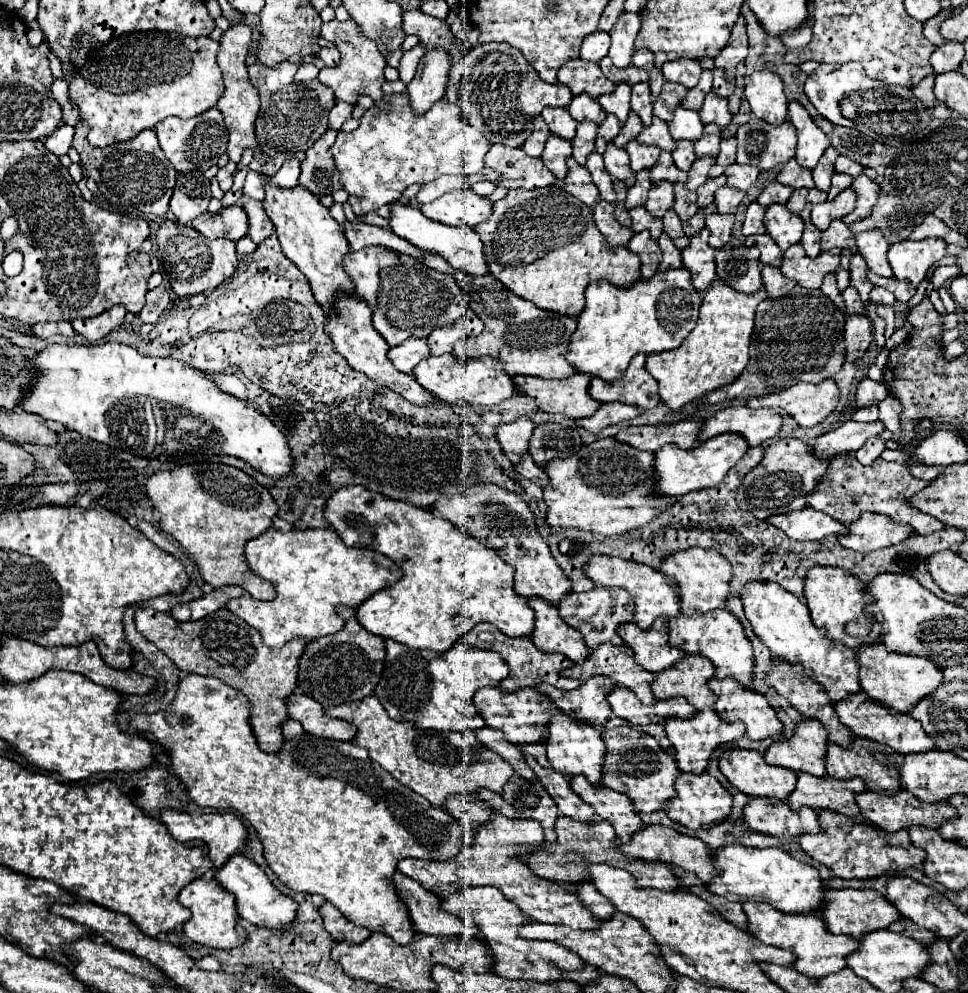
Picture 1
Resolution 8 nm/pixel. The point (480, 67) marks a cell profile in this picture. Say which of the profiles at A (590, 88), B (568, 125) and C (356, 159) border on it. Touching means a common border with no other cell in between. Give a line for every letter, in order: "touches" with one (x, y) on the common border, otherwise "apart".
A: touches (566, 85)
B: touches (552, 106)
C: touches (468, 121)

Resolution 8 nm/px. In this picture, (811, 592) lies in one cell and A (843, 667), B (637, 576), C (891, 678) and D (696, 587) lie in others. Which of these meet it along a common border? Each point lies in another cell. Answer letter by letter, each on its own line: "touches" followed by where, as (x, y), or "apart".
A: touches (824, 629)
B: apart
C: touches (867, 644)
D: apart

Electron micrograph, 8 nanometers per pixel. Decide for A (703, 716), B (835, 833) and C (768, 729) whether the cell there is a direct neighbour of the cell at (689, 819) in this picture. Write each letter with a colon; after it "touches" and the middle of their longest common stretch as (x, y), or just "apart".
A: touches (692, 772)
B: apart
C: apart

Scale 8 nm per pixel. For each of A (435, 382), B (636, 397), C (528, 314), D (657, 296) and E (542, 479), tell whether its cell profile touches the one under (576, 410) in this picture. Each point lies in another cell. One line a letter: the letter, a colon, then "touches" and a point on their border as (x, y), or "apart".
A: touches (514, 384)
B: touches (590, 395)
C: touches (544, 377)
D: touches (583, 373)
E: apart

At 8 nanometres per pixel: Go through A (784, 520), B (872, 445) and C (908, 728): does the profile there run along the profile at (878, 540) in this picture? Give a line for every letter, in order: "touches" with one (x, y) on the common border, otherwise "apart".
A: touches (846, 533)
B: apart
C: apart

